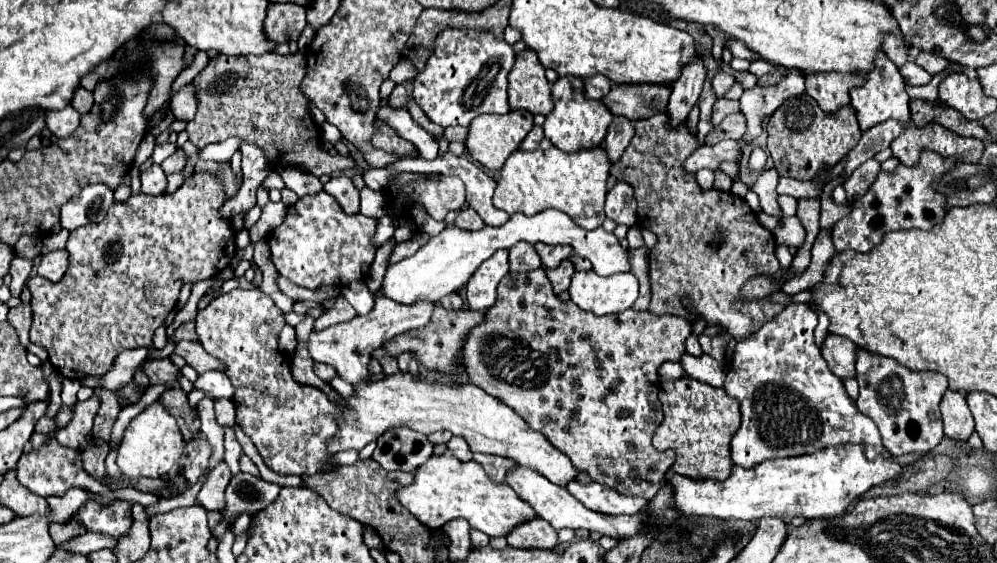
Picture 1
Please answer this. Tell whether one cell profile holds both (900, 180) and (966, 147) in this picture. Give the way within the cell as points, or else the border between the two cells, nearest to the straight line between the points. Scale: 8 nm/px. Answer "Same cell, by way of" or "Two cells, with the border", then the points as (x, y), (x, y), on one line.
Two cells, with the border (899, 165), (917, 166), (924, 150), (941, 154), (942, 158), (953, 158), (957, 164)

